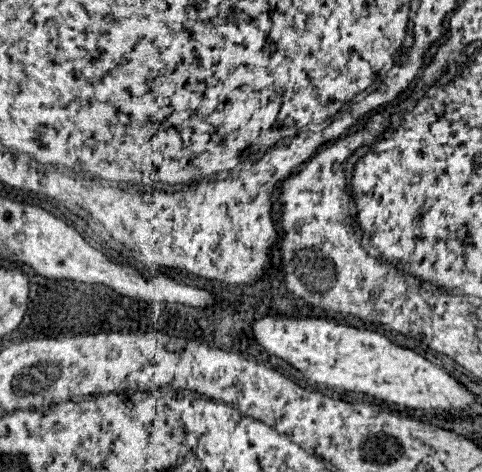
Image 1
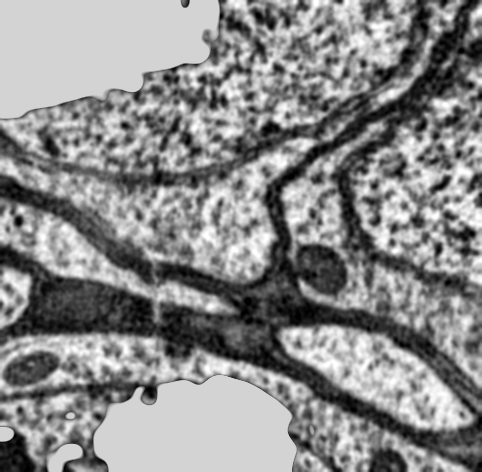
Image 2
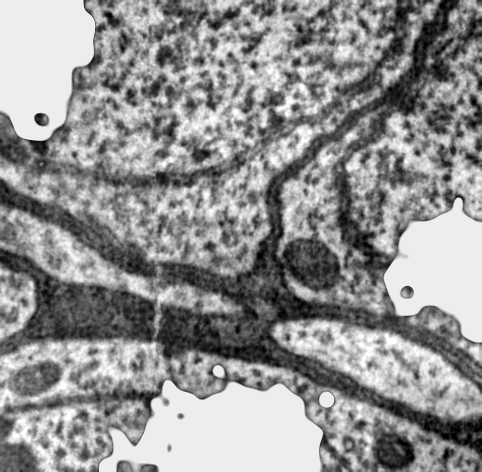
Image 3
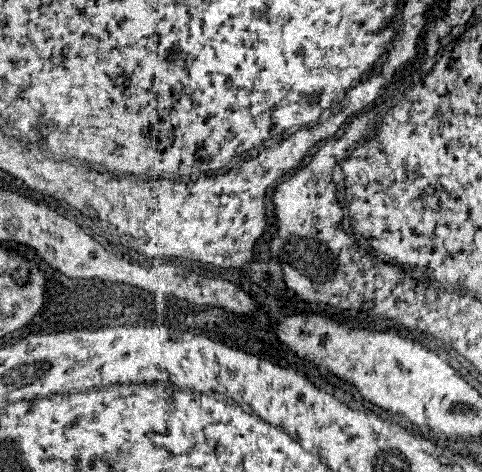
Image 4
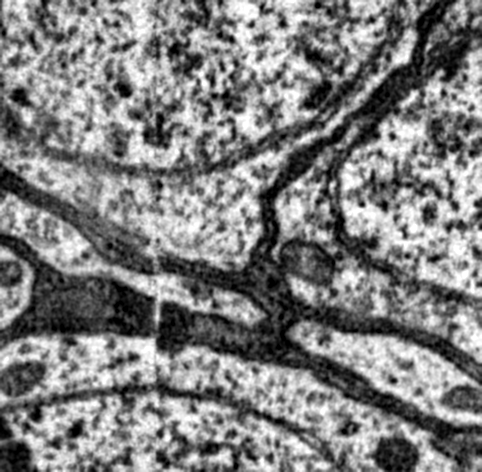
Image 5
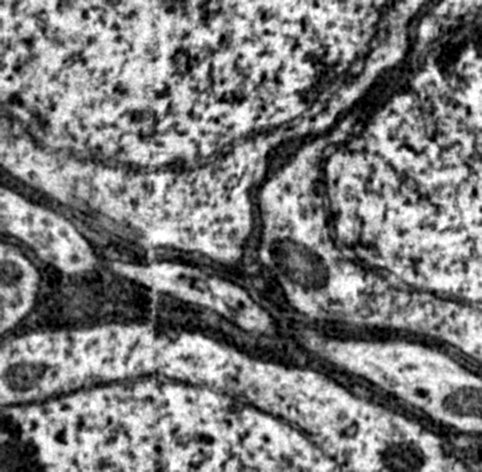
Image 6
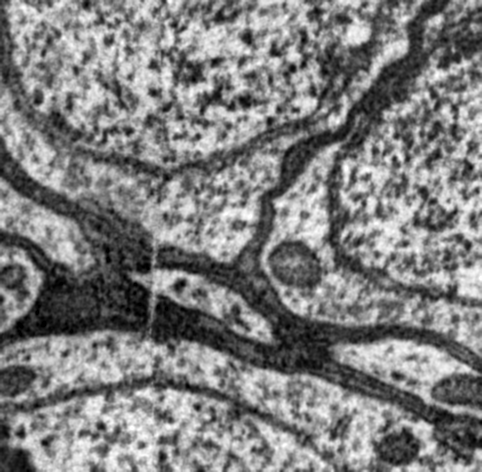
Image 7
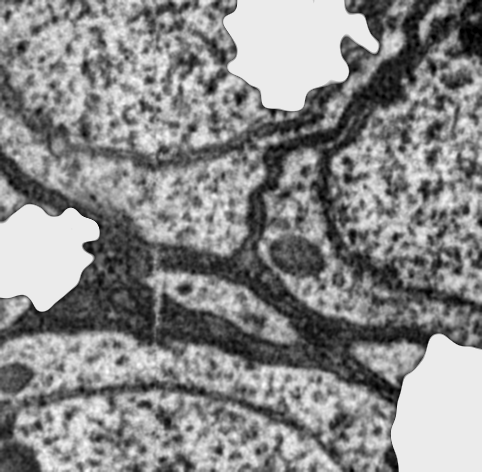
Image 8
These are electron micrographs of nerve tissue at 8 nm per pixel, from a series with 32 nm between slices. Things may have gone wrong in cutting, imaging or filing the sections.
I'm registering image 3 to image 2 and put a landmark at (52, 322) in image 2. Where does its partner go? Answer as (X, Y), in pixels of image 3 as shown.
(57, 330)

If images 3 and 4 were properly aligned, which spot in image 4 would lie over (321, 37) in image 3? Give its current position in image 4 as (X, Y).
(316, 46)

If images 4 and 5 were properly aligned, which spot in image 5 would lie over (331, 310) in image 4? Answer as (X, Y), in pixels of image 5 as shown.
(331, 311)

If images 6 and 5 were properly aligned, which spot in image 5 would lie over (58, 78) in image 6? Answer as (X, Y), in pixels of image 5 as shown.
(60, 75)

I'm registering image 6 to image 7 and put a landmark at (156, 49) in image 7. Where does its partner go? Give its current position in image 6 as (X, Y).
(152, 36)

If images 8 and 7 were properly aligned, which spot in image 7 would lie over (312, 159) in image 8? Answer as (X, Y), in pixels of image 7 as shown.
(322, 158)

